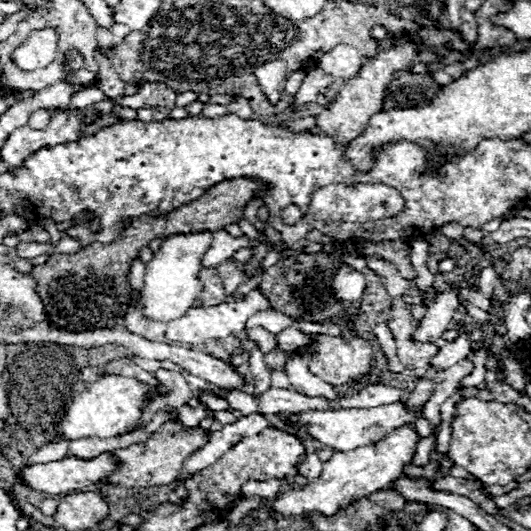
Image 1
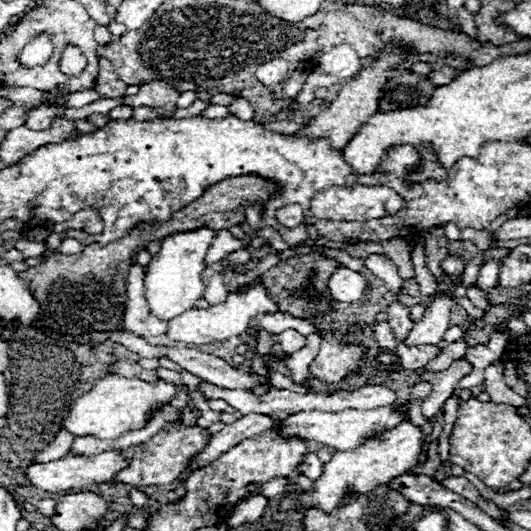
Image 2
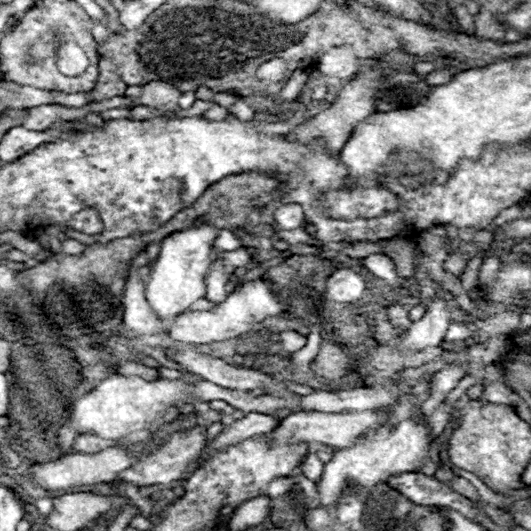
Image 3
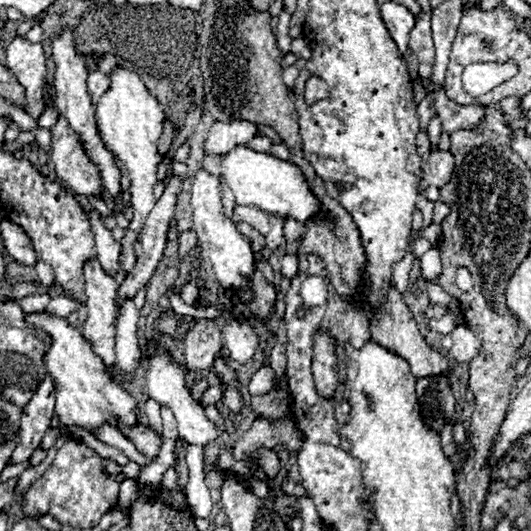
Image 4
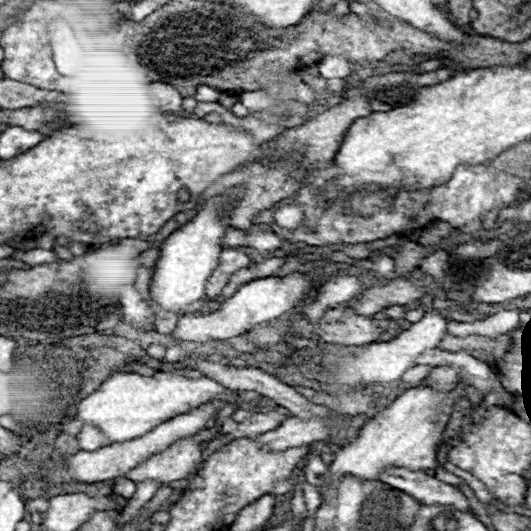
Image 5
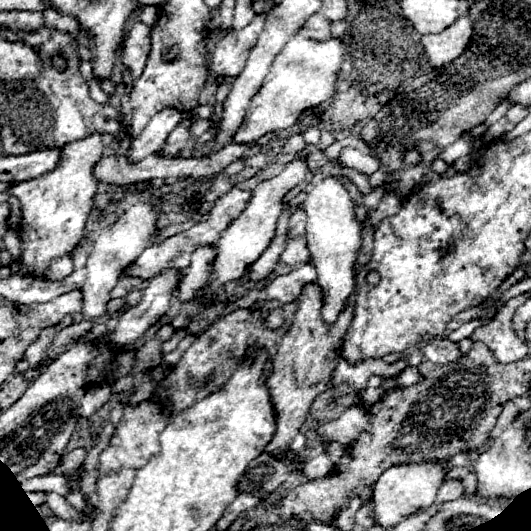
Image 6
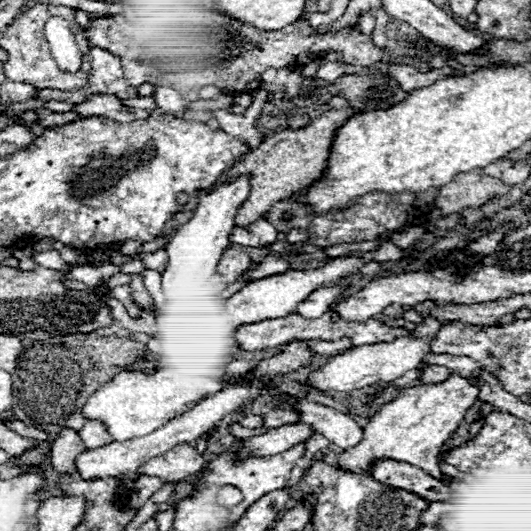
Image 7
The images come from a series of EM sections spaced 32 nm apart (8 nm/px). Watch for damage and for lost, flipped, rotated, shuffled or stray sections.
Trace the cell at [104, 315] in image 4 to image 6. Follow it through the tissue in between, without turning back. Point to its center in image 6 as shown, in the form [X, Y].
[161, 123]

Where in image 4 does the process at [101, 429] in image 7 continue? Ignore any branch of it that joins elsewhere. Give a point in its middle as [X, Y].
[97, 83]

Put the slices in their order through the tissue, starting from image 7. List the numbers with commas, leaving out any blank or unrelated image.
7, 6, 5, 4, 3, 2, 1

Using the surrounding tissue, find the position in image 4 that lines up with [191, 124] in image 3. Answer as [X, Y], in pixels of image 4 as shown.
[410, 196]

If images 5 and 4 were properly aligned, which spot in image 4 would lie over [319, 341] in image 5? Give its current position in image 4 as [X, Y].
[188, 316]

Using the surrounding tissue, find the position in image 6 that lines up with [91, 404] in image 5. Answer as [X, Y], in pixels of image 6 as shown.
[335, 54]

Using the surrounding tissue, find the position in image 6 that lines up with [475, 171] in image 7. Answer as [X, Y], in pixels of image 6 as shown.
[142, 459]

